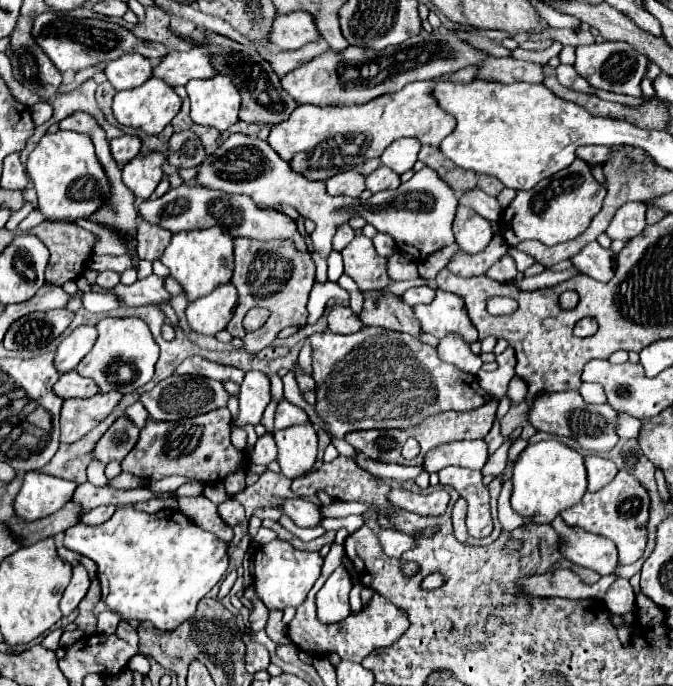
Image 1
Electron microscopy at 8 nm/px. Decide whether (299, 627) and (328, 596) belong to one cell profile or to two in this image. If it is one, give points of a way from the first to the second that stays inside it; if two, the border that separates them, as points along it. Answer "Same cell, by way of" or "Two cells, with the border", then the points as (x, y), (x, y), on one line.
Two cells, with the border (342, 565), (338, 566), (330, 574), (322, 589), (317, 593), (315, 599), (317, 619), (326, 624), (335, 624), (336, 622), (342, 622), (351, 614)

